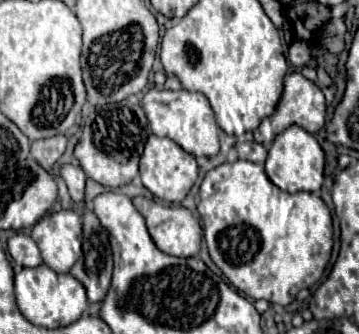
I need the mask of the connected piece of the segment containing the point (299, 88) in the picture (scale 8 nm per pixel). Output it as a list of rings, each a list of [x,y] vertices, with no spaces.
[[[292,73],[292,75],[284,77],[284,93],[278,101],[276,111],[270,117],[262,119],[258,129],[252,131],[252,135],[254,135],[254,141],[268,147],[272,143],[272,139],[290,125],[300,125],[308,133],[318,133],[324,125],[324,117],[326,117],[326,101],[324,101],[324,95],[322,95],[320,87],[312,81],[308,81],[306,77],[302,77],[300,73]]]

